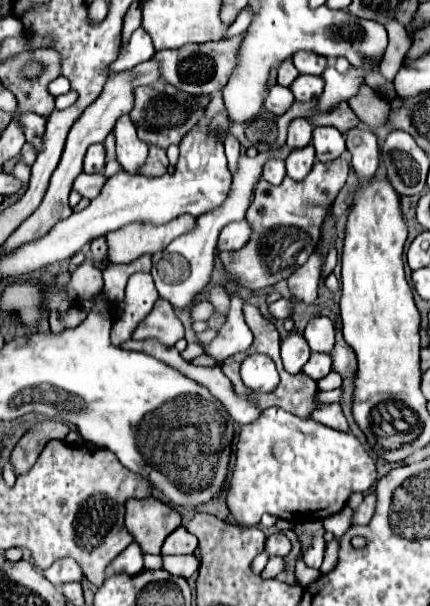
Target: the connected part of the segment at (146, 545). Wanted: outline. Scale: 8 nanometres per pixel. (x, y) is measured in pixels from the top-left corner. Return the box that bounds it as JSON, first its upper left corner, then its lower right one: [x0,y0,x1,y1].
[125,497,181,555]

